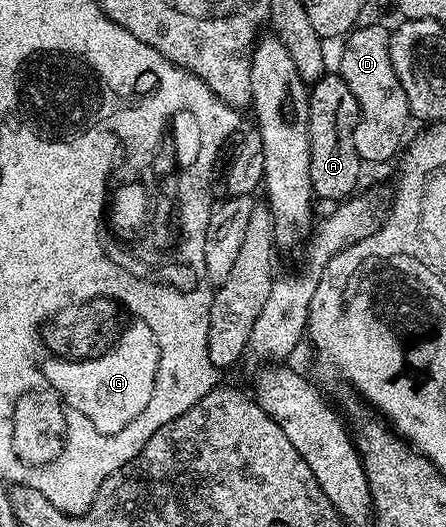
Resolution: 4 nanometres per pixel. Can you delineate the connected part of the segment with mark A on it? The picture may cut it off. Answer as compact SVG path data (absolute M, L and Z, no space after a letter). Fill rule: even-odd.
M326 74L309 88L311 186L318 201L341 202L358 191L363 162L355 150L355 126L360 116L359 102L340 74Z

